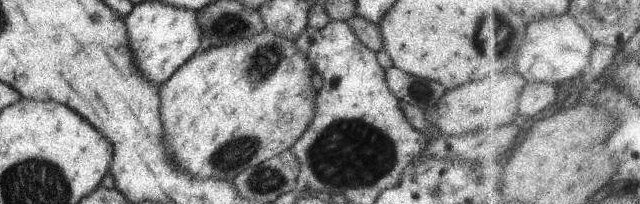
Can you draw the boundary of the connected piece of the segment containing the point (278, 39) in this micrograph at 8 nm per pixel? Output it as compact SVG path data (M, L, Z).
M263 29L261 33L257 33L253 37L239 39L235 43L227 43L219 45L219 47L209 47L207 50L199 51L183 63L182 66L179 66L178 70L159 86L161 97L161 109L159 111L161 111L163 125L163 143L167 145L167 151L171 151L171 157L175 159L174 163L177 163L177 167L181 171L185 171L185 173L189 173L191 177L197 177L197 179L213 177L213 179L232 181L243 169L255 167L255 165L271 159L282 151L290 150L291 146L307 131L307 127L311 125L315 115L317 91L313 88L312 82L314 72L315 69L313 69L311 61L307 59L307 55L303 54L303 51L299 51L295 41L287 39L283 35L271 33L269 29Z

